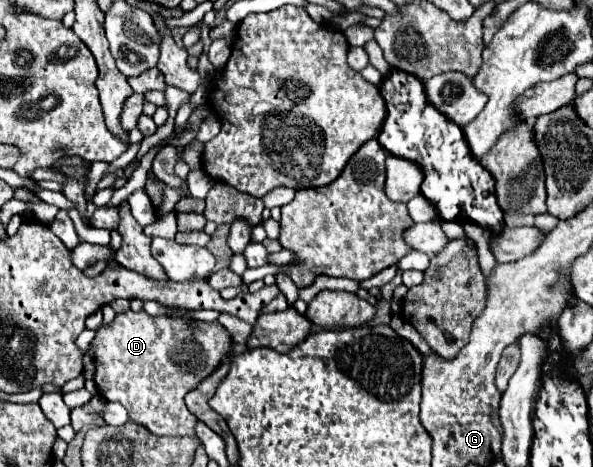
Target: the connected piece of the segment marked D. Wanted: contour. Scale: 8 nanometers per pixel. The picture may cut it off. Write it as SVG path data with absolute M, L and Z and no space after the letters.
M127 310L123 314L117 314L111 324L103 324L95 330L95 338L89 346L93 350L93 362L95 362L95 384L99 394L105 400L121 402L129 418L133 422L143 424L153 434L161 436L195 436L197 416L191 414L183 402L183 396L193 390L223 358L233 352L233 342L229 332L219 322L199 322L195 330L187 326L187 322L179 322L179 318L171 316L149 316L145 310L133 312Z

